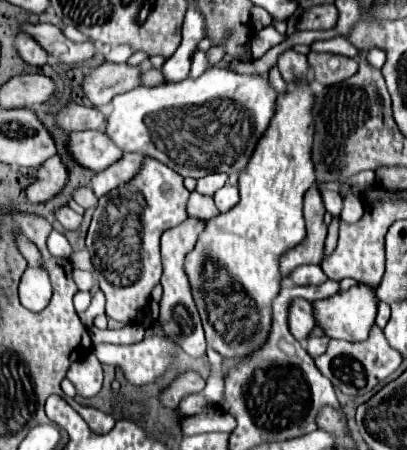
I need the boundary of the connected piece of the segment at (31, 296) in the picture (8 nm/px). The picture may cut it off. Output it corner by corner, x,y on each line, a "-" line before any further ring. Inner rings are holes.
18,236
18,248
28,260
28,268
20,280
20,302
24,308
40,312
49,304
53,293
49,276
42,266
42,254
24,236

